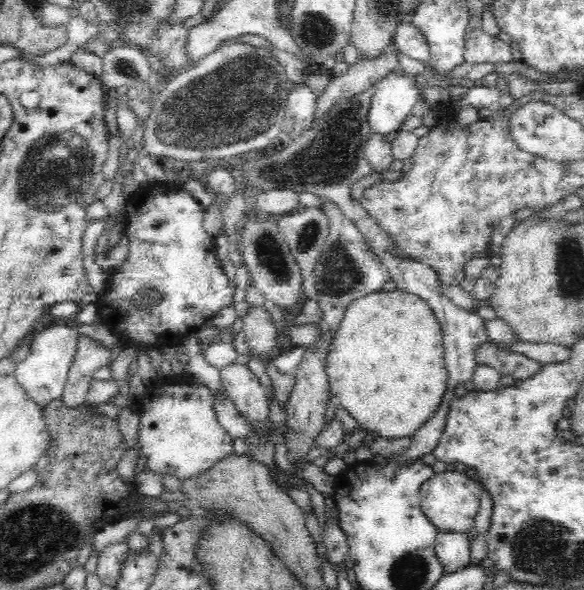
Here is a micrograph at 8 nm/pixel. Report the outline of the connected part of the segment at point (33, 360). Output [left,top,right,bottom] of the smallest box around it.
[16,325,81,406]

